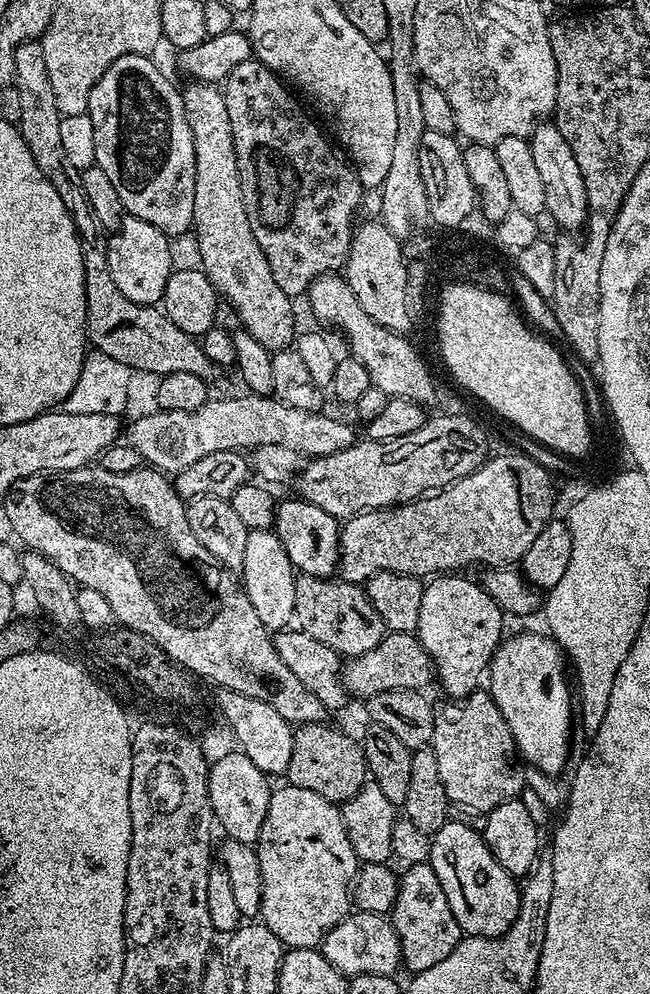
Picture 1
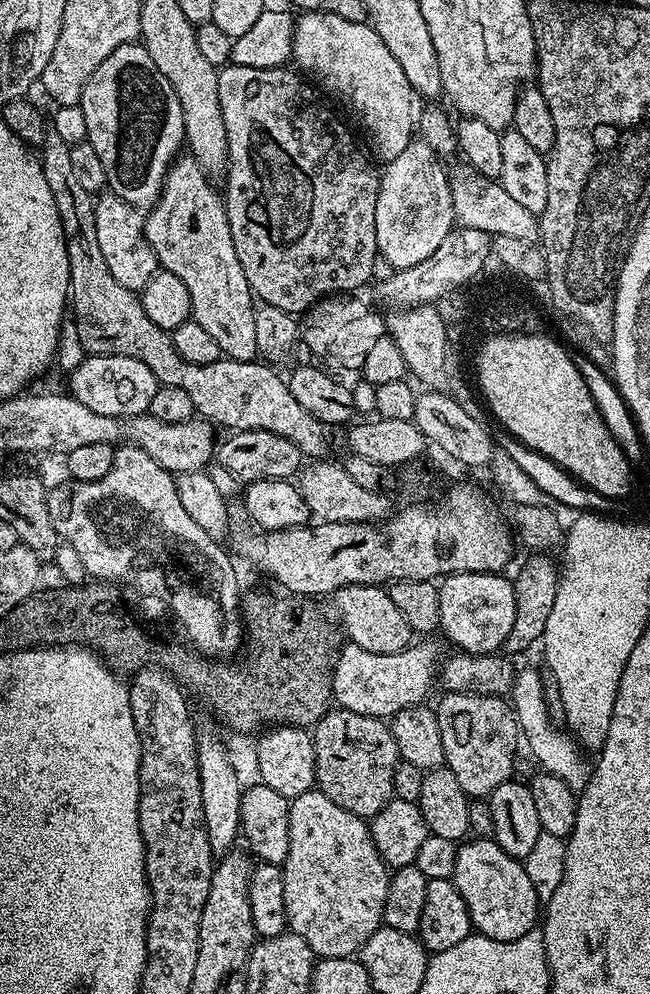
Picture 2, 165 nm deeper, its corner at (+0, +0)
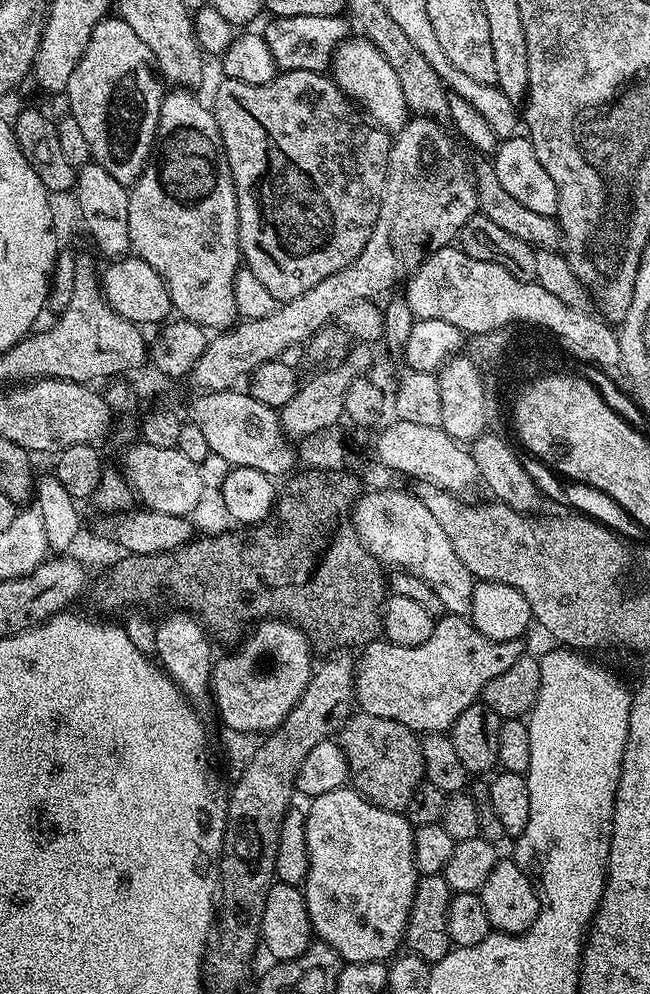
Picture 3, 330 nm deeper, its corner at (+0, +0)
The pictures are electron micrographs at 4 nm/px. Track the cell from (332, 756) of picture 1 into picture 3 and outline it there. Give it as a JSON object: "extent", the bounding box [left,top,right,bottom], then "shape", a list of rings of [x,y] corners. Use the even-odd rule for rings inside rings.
{"extent":[338,714,425,812],"shape":[[[356,714],[338,733],[338,743],[348,763],[351,783],[374,806],[404,812],[414,790],[425,783],[421,737],[402,722]]]}

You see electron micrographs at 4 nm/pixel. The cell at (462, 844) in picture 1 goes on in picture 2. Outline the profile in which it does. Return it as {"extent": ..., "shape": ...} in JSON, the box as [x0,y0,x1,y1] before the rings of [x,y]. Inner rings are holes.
{"extent":[452,838,542,940],"shape":[[[472,838],[456,850],[452,885],[462,894],[473,929],[485,940],[523,940],[524,935],[537,927],[542,912],[538,884],[526,874],[517,857],[506,854],[492,838]]]}

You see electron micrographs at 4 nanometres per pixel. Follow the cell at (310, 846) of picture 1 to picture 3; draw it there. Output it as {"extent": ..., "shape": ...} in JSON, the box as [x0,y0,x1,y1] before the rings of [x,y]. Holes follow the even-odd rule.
{"extent":[302,786,418,964],"shape":[[[352,786],[311,797],[309,804],[312,805],[306,808],[304,817],[308,873],[302,891],[313,933],[330,945],[341,961],[349,964],[371,960],[391,961],[404,944],[404,931],[416,893],[418,873],[412,841],[414,826],[404,812],[391,812],[374,806]]]}

